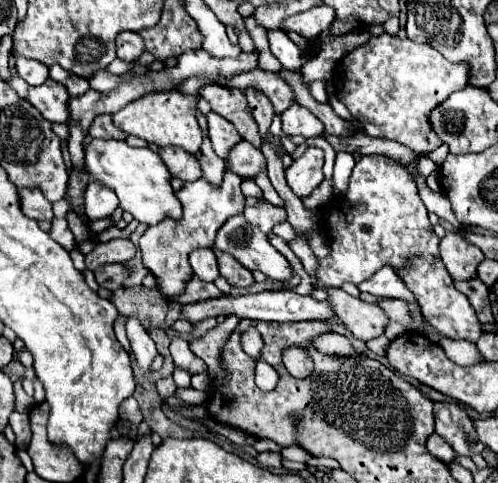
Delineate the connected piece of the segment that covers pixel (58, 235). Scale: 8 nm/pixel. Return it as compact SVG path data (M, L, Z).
M55 218L49 234L51 234L51 236L53 236L53 240L55 240L55 242L59 242L65 250L69 250L69 252L71 252L71 250L75 248L75 238L73 238L73 232L69 230L69 226L67 226L67 220L65 220L65 218Z

